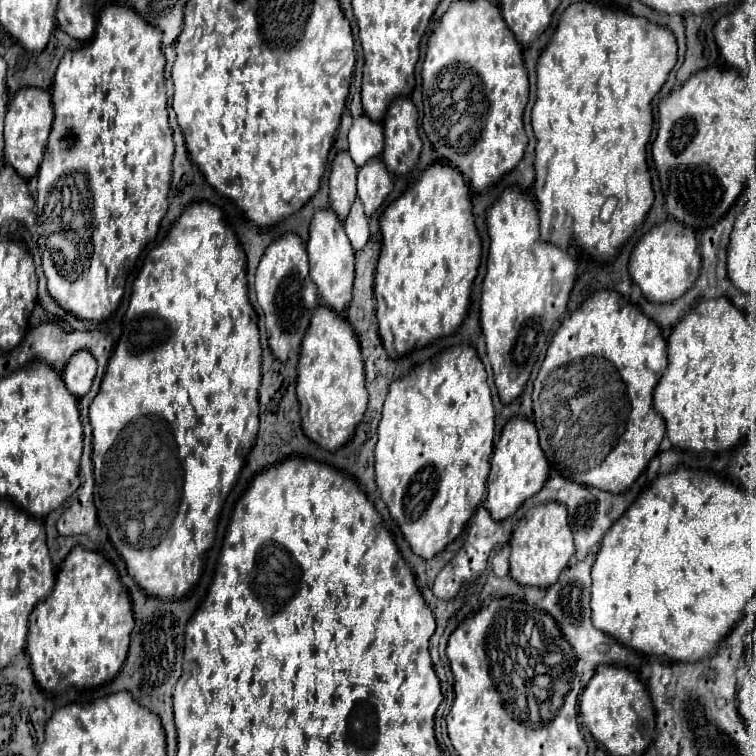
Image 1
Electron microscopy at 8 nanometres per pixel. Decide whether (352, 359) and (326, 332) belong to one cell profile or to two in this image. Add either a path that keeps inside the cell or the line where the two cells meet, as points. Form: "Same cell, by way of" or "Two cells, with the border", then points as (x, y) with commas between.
Same cell, by way of (345, 339)

